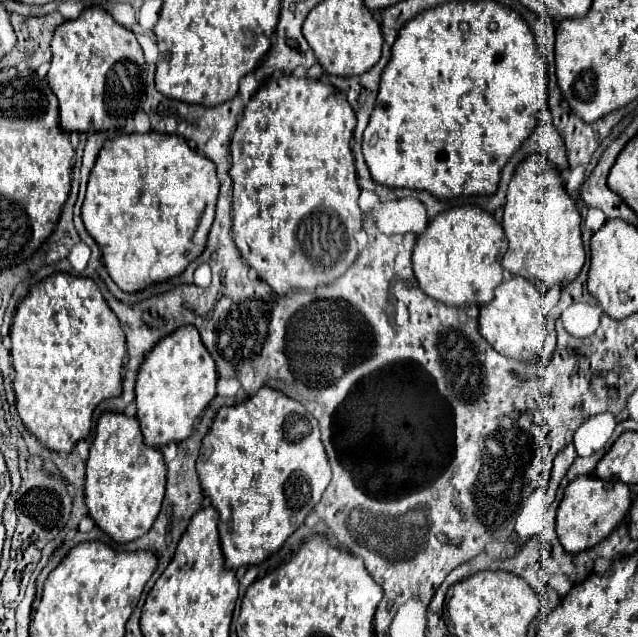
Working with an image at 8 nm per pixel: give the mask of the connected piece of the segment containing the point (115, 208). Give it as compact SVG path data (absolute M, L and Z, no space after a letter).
M148 131L144 135L130 133L108 139L98 153L90 173L82 219L88 233L102 251L102 261L122 291L140 291L150 283L166 281L180 275L206 247L206 237L214 223L218 199L216 167L204 155L188 147L180 135L164 135Z

